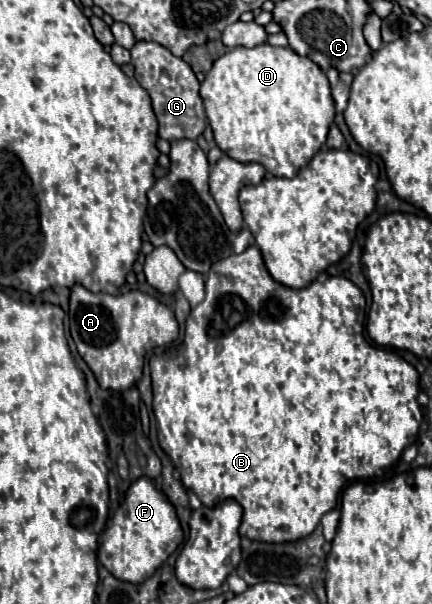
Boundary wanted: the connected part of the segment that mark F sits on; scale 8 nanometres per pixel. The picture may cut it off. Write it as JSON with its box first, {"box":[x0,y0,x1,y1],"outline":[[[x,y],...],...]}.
{"box":[98,476,184,584],"outline":[[[142,476],[126,490],[124,502],[118,506],[108,526],[100,534],[98,558],[102,566],[118,580],[140,584],[160,568],[160,564],[182,544],[182,540],[184,530],[174,504],[164,492],[156,490],[148,476]]]}

